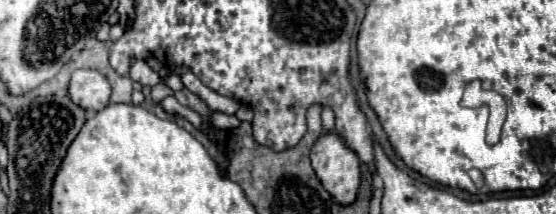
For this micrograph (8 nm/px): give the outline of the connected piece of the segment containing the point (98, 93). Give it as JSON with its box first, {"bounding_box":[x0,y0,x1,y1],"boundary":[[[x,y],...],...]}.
{"bounding_box":[68,69,110,111],"boundary":[[[80,69],[72,73],[68,95],[84,111],[102,111],[110,101],[110,83],[98,71]]]}

